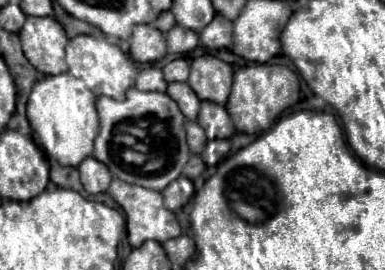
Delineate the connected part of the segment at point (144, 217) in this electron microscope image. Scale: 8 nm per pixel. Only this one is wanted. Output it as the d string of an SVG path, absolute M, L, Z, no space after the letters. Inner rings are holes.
M113 180L109 190L111 198L125 210L127 216L127 234L129 234L129 244L133 248L139 248L145 240L157 240L157 242L165 242L169 238L177 238L181 234L179 222L175 218L175 214L171 210L167 210L163 206L163 196L161 192L155 192L151 188L143 188L143 186L135 186L135 184L127 184L123 180Z

